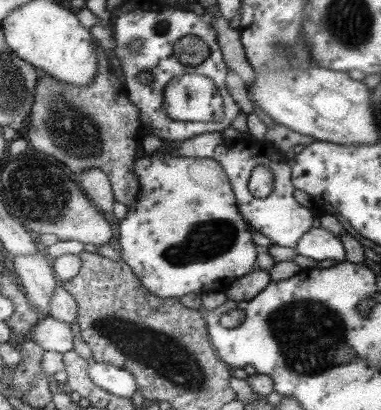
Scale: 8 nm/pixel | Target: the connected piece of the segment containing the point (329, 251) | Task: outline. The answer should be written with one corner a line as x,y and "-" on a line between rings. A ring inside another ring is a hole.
315,225
313,229
309,229
309,233
305,233
297,245
295,245
297,255
315,259
315,261
323,261
323,259
335,259
337,263
345,261
345,247
343,241
337,239
333,233
329,233
327,229
321,229
319,225

